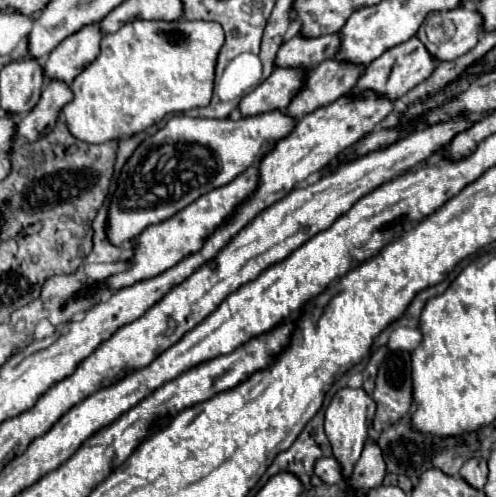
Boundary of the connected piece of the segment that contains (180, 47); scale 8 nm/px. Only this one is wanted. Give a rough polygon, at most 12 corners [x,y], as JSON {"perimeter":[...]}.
{"perimeter":[[130,21],[62,107],[106,143],[212,99],[224,29]]}

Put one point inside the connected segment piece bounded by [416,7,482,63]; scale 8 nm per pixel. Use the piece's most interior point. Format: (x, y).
(468, 23)

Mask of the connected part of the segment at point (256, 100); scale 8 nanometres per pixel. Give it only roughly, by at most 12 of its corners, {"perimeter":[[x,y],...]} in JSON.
{"perimeter":[[276,67],[238,105],[242,117],[284,111],[306,71]]}

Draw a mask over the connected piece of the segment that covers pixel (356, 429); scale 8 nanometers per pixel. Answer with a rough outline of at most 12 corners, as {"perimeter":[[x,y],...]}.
{"perimeter":[[340,389],[324,431],[350,479],[374,419],[364,389]]}

